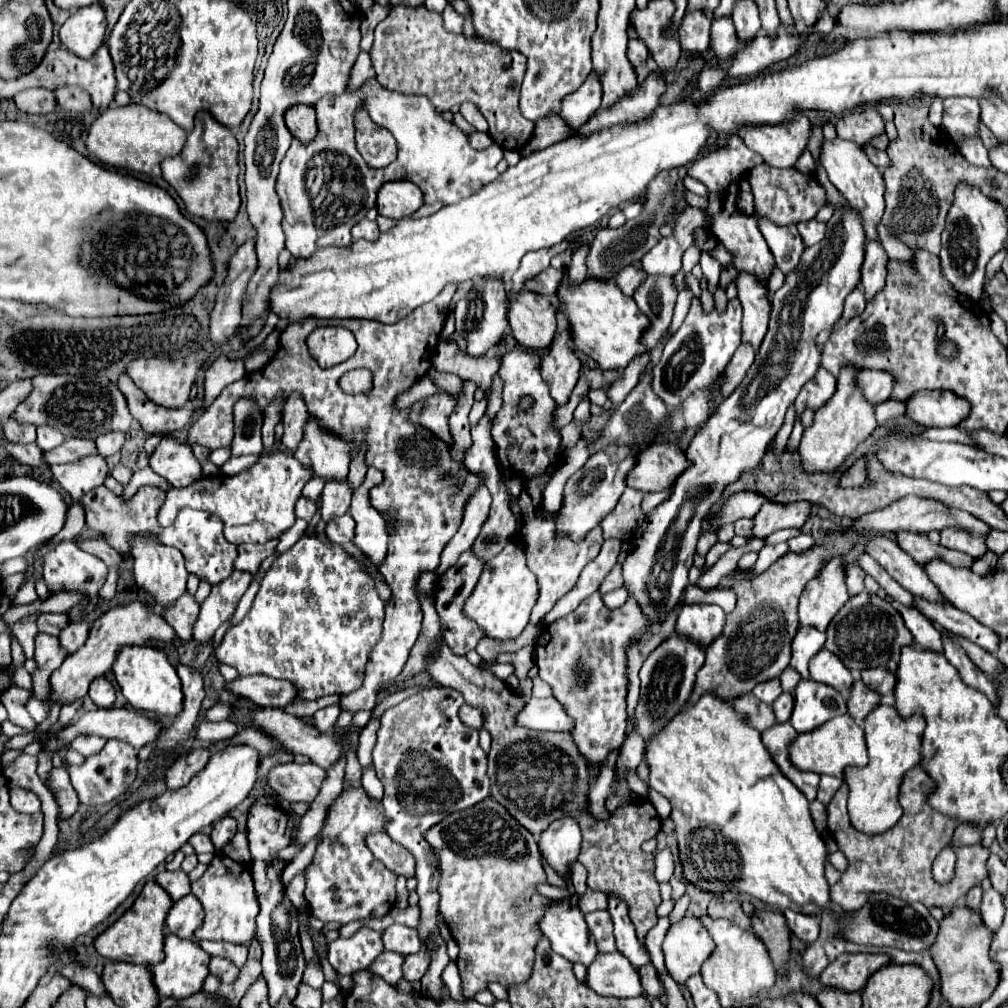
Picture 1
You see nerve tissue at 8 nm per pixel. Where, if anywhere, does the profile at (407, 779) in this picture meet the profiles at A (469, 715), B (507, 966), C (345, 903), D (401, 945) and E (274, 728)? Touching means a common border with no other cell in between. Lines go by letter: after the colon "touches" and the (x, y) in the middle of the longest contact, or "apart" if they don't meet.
A: touches (462, 721)
B: touches (434, 850)
C: touches (384, 814)
D: touches (420, 937)
E: apart

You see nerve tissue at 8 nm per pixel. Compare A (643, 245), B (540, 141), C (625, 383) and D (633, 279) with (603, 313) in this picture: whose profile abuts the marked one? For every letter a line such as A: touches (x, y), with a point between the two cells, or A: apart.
A: touches (599, 279)
B: apart
C: touches (635, 359)
D: touches (622, 290)

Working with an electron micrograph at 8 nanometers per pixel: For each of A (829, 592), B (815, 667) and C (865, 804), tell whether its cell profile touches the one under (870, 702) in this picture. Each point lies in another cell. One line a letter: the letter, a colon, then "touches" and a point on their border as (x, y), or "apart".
A: apart
B: touches (851, 687)
C: touches (870, 712)

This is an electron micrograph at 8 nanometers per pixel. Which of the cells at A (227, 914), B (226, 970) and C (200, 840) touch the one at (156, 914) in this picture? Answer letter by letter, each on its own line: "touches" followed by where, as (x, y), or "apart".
A: apart
B: apart
C: apart

